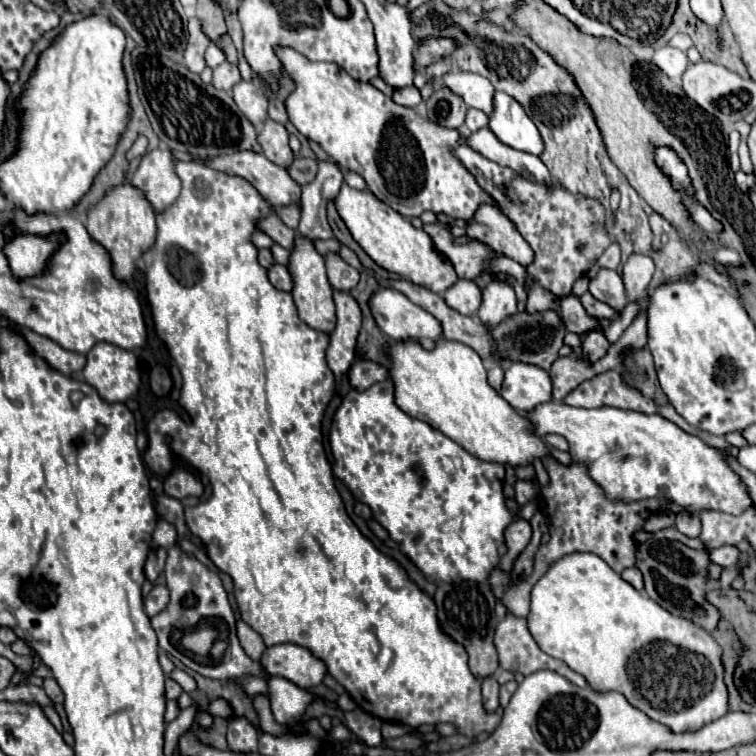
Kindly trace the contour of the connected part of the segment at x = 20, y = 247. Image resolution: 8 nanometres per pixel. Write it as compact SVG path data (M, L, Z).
M15 235L5 245L5 255L15 277L29 277L43 273L51 253L63 241L61 235L51 237L35 237L35 235Z

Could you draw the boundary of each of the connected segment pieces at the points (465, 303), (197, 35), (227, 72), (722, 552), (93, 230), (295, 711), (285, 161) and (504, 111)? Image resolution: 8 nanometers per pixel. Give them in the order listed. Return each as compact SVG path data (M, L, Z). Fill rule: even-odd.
M459 279L453 287L447 289L445 303L461 315L475 315L481 305L481 289L475 281Z
M197 17L189 19L189 39L183 49L183 59L189 71L201 73L205 69L205 49L209 47L211 39L203 31L203 23Z
M225 61L219 67L213 69L213 87L215 89L225 89L227 93L233 89L233 85L237 85L241 81L241 73L237 69L237 65Z
M719 547L709 553L709 559L719 567L733 567L733 565L737 565L739 551L735 547Z
M129 183L111 189L97 205L89 209L89 221L87 221L87 233L95 243L107 249L111 257L113 277L119 279L125 285L131 285L135 275L135 263L143 257L153 245L157 237L157 225L155 215L147 199L141 191L133 189Z
M269 677L267 683L269 683L271 709L277 723L293 727L305 713L305 707L311 703L313 695L281 677Z
M267 119L259 131L259 143L263 149L263 155L273 161L275 165L281 165L285 171L289 171L293 163L293 151L287 143L289 135L285 127L273 119Z
M495 91L493 113L489 115L489 129L501 143L513 149L533 155L539 155L543 151L543 141L535 123L527 117L521 103L503 91Z

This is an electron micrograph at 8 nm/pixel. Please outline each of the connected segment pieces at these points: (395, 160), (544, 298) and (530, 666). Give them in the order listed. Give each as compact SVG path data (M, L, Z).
M277 45L275 53L277 53L277 59L281 61L283 75L295 83L295 89L283 101L289 121L297 127L301 135L319 143L335 163L361 175L369 191L375 197L381 197L385 203L389 203L397 213L405 215L407 219L413 219L429 209L433 213L445 211L451 217L467 221L473 217L479 203L483 201L493 203L491 197L479 189L473 175L451 153L451 149L457 143L461 143L459 131L445 129L437 123L427 121L417 111L393 103L391 97L383 95L373 85L349 77L349 73L345 73L345 69L341 69L339 65L309 61L305 55L285 45Z
M533 287L529 291L531 295L527 297L527 313L537 313L537 311L545 311L545 309L559 309L559 299L553 297L551 293L547 293L541 287Z
M507 611L507 615L499 621L497 629L495 629L495 647L497 647L497 653L499 653L499 663L503 669L511 671L511 673L523 673L523 675L531 675L535 671L541 671L541 669L551 669L559 675L563 675L567 681L571 681L573 685L577 687L587 687L587 681L583 675L575 673L573 669L569 669L563 661L559 659L553 659L549 657L547 653L543 653L539 649L539 645L533 641L529 629L527 629L527 621L523 617L515 617L513 613Z

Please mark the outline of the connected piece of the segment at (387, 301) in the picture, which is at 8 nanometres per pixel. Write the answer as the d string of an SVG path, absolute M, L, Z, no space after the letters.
M379 287L377 291L371 293L369 297L369 309L371 309L371 315L377 323L377 327L389 335L391 339L395 341L401 341L401 339L415 339L419 341L425 349L433 349L435 341L441 337L441 323L431 315L427 313L425 309L421 309L419 305L415 305L413 301L409 301L401 291L397 289L389 289L389 287Z

